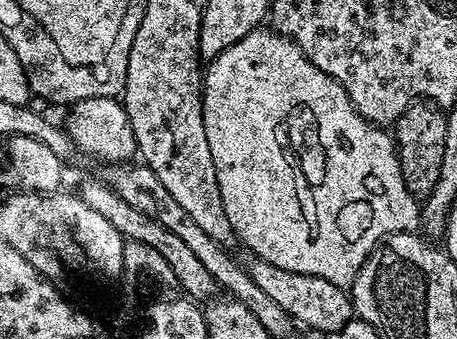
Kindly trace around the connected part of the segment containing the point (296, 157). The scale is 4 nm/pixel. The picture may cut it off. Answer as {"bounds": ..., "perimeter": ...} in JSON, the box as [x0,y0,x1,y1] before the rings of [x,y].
{"bounds":[203,28,421,288],"perimeter":[[[260,28],[237,40],[237,44],[225,48],[216,58],[210,59],[208,66],[211,67],[206,67],[203,79],[203,119],[205,136],[209,136],[209,152],[213,152],[213,168],[217,168],[217,188],[221,188],[221,200],[225,203],[225,213],[229,216],[229,224],[233,224],[236,239],[240,243],[243,241],[254,257],[269,260],[269,264],[277,264],[277,268],[321,276],[321,280],[329,280],[329,284],[347,288],[358,276],[359,269],[368,256],[387,235],[405,234],[420,229],[421,206],[409,188],[405,188],[392,135],[375,123],[364,120],[356,112],[345,88],[341,88],[337,80],[321,72],[317,64],[309,61],[305,52],[301,52],[293,40],[283,34],[276,34],[274,29]]]}

